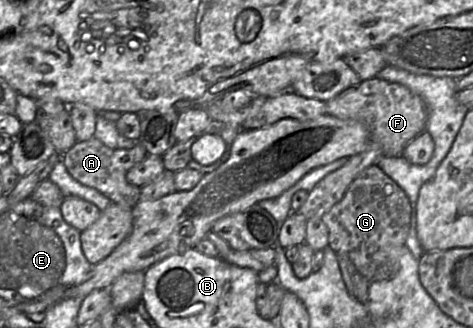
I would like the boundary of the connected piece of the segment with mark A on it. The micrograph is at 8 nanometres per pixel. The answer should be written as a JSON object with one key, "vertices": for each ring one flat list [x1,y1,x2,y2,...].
{"vertices":[[95,136,86,141,78,141,62,156,62,161,70,175,83,185,100,191,103,195,122,207,133,209,140,200,141,188,130,184,126,175,137,163,148,156,145,147,137,143,130,149,114,149,106,146]]}

